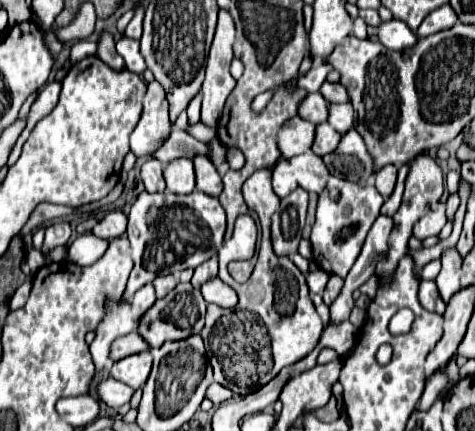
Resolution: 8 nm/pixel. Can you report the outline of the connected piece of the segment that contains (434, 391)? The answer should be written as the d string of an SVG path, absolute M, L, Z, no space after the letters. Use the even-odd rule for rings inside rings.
M436 373L436 375L426 383L426 389L424 389L422 399L420 399L420 405L418 405L420 415L424 415L424 413L434 405L438 393L446 387L446 383L448 383L448 379L446 379L444 375L440 375L440 373Z

